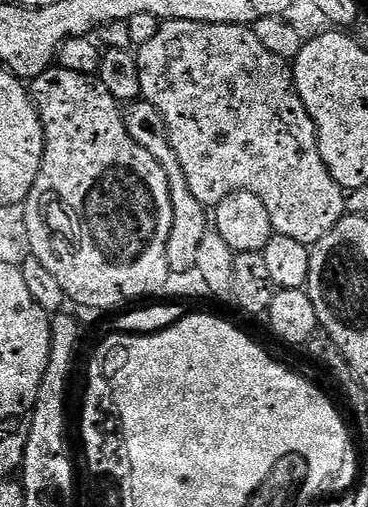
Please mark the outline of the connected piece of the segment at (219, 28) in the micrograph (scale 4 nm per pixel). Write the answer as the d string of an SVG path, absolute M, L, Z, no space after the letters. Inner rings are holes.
M169 19L161 22L158 33L154 33L151 41L146 41L136 52L138 77L140 78L140 94L143 102L154 105L158 113L164 118L168 130L168 139L172 142L172 152L178 157L182 169L186 173L186 181L190 185L190 193L198 197L198 201L206 209L214 209L226 197L238 191L248 191L262 199L266 211L270 214L273 230L278 233L286 232L295 235L305 244L314 245L328 232L329 228L343 219L346 208L346 193L333 179L327 165L322 161L320 139L317 137L316 123L310 117L306 105L300 100L296 91L295 74L290 70L289 64L280 56L275 55L256 36L255 30L248 25L233 25L231 23L199 23L185 19Z

